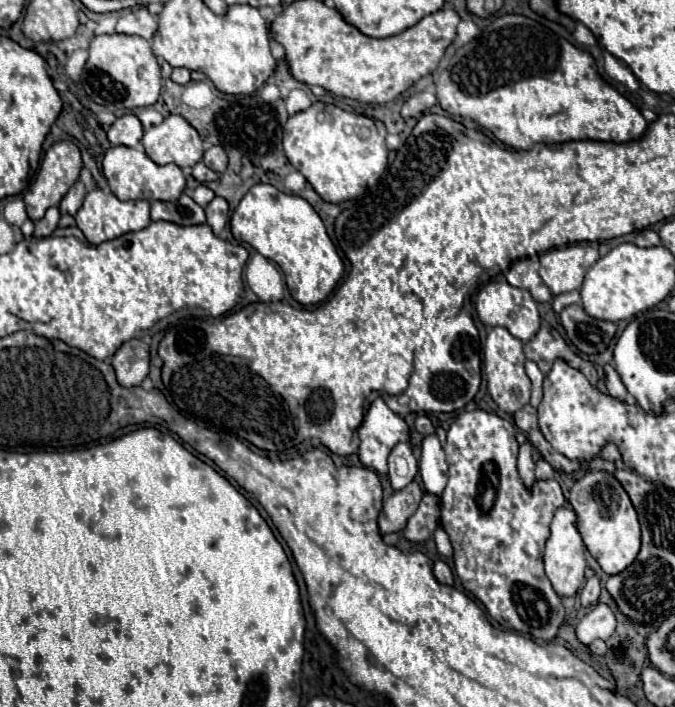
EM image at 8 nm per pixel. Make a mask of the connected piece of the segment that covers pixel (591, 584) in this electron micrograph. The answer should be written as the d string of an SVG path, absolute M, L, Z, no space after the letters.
M596 576L588 578L584 588L580 590L578 598L580 598L582 608L592 608L594 604L598 604L598 600L600 600L600 580Z

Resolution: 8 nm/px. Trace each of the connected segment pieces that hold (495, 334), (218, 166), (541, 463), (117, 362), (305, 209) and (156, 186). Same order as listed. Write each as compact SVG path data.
M492 328L486 338L486 348L484 348L484 372L488 376L488 392L494 398L494 402L504 412L510 412L510 414L526 406L530 402L530 392L532 392L532 382L524 370L526 356L522 348L524 348L522 342L514 338L506 328Z
M210 146L210 148L204 152L202 162L204 162L208 168L212 168L214 172L222 174L222 172L226 170L226 166L228 166L228 156L226 156L224 148L220 148L220 146Z
M540 458L540 460L536 462L536 480L548 480L552 478L554 478L552 466L550 466L544 458Z
M142 340L124 342L112 356L112 366L122 386L140 386L142 380L148 376L150 366L148 344L144 344Z
M256 184L236 206L230 226L238 242L250 244L256 252L282 268L292 298L304 306L326 300L344 274L344 264L336 254L320 216L300 196L284 194L270 184Z
M112 146L102 162L104 176L108 178L110 190L120 198L120 200L162 200L162 202L174 202L178 200L184 190L186 190L186 178L182 174L182 168L176 164L168 166L158 166L148 158L142 146L128 148L128 146Z

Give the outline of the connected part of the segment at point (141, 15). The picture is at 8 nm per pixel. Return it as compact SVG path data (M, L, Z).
M136 8L136 12L128 12L118 18L116 32L128 34L128 36L136 34L146 40L152 40L154 32L156 32L156 22L154 22L154 16L150 16L150 12L146 8Z

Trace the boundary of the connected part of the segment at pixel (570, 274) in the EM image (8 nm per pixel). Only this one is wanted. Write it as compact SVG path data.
M576 246L553 248L540 256L539 275L554 296L572 292L582 286L586 270L600 258L597 247Z

